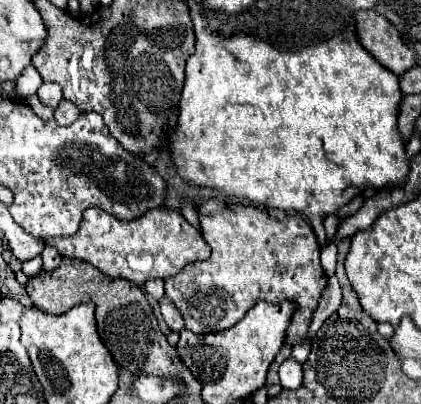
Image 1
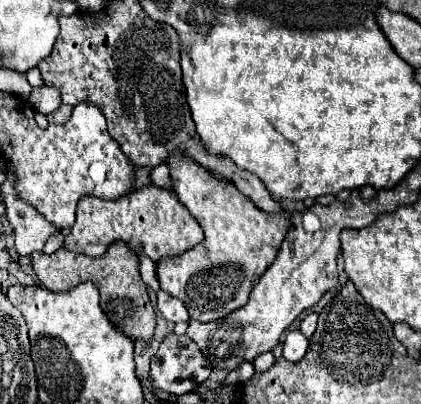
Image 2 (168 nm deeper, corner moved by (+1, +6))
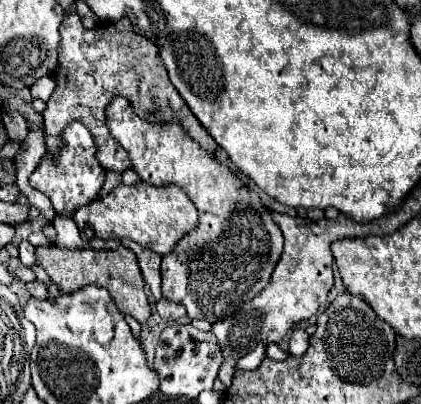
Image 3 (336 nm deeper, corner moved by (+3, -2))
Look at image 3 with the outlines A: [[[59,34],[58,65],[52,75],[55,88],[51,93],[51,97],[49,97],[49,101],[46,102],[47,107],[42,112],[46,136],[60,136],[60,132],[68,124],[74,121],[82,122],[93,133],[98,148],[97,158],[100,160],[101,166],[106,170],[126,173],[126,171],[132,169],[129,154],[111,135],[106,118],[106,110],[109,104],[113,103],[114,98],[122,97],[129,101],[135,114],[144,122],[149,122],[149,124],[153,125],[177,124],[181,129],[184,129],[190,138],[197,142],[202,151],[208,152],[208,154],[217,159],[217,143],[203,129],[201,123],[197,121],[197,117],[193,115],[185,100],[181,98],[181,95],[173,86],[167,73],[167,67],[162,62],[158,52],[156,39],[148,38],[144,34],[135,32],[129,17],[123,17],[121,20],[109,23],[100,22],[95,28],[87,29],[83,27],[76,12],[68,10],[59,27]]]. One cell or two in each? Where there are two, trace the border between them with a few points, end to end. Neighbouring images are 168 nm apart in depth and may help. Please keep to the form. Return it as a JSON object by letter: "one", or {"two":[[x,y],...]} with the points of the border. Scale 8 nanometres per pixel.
{"A":"one"}

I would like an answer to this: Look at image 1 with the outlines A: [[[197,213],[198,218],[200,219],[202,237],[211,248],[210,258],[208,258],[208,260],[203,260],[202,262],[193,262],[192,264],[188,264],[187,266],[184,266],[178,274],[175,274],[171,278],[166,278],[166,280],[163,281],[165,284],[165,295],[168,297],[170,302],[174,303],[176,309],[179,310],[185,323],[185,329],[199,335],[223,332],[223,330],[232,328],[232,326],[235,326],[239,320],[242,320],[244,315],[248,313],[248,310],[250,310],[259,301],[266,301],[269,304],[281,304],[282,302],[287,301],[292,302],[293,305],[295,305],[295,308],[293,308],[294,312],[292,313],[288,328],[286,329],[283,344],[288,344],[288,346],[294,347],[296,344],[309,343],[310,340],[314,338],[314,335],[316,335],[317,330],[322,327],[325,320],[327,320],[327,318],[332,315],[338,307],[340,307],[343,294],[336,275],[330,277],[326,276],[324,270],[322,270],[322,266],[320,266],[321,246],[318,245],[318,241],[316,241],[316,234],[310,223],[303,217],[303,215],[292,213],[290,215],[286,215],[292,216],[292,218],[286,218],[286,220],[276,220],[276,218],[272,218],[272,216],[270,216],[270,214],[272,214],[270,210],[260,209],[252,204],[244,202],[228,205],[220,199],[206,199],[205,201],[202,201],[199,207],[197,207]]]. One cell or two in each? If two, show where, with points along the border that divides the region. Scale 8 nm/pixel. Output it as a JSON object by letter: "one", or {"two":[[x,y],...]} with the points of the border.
{"A":{"two":[[329,277],[311,318],[308,329],[308,337],[310,339]]}}

